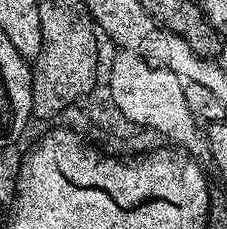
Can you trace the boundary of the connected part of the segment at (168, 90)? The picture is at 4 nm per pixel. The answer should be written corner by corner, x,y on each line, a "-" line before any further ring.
117,52
115,72
112,75
112,89
115,90
116,101
120,108
132,120
151,122
158,129
175,137
200,158
210,158
210,147
207,136
196,126
197,118
184,106
184,86
182,78
174,75
174,71
166,71
158,67
150,67
150,63
132,53

